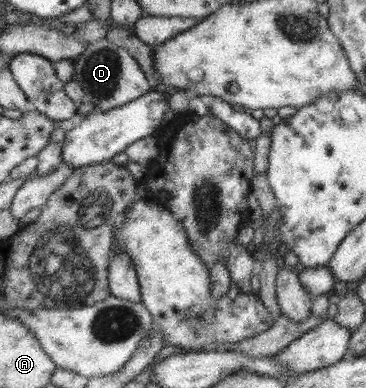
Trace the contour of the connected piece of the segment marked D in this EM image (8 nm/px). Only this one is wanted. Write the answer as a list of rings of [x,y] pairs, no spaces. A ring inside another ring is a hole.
[[[107,39],[88,43],[87,48],[75,59],[72,59],[74,81],[85,91],[83,101],[95,104],[101,112],[121,107],[149,92],[153,80],[147,79],[141,67],[128,52]]]

